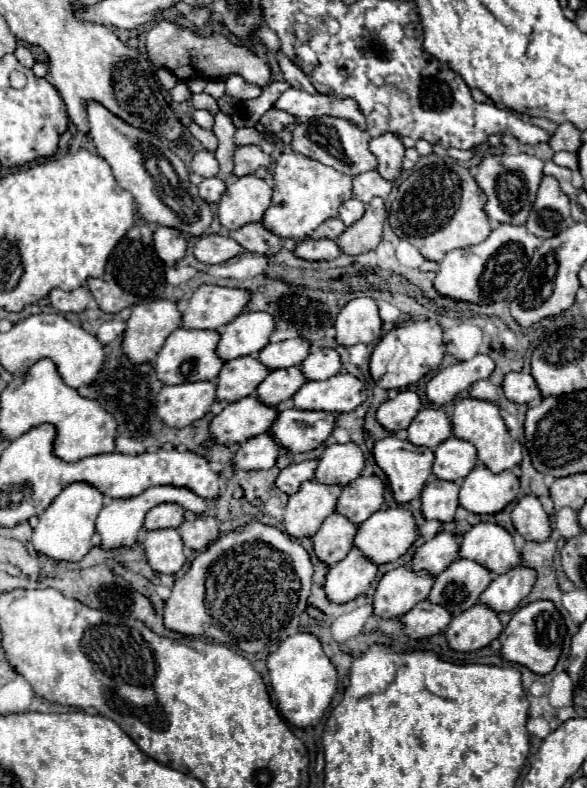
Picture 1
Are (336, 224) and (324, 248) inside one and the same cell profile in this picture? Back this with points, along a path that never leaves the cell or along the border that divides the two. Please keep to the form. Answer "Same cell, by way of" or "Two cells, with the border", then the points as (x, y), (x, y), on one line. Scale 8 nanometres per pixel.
Two cells, with the border (311, 237), (313, 239), (337, 239)

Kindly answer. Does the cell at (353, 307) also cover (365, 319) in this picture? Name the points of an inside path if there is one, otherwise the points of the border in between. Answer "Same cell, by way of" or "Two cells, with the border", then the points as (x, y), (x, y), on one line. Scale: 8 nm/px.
Same cell, by way of (362, 311)

